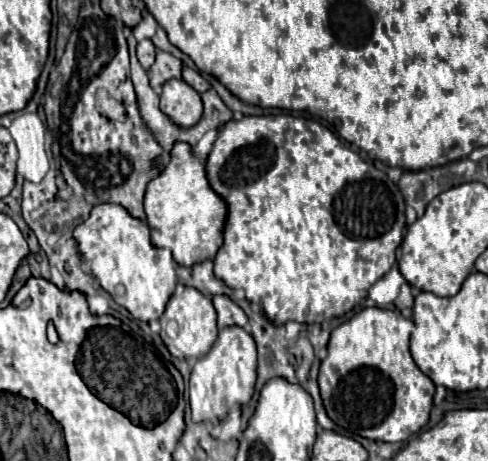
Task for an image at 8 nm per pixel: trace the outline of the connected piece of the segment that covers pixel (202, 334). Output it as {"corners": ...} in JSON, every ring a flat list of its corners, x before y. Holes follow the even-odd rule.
{"corners":[[178,287,174,291,174,295,170,297,162,317,160,317,160,325,162,325,162,331,160,331,160,337,164,341,164,345,168,347,168,351,178,357,178,359,188,359,188,357,202,357,206,355,206,351,210,351,212,343,216,341,216,335,218,335,218,327,216,327,216,311,214,311,214,305,212,305,212,299,206,297,204,293,200,293,198,289,194,287],[168,321,176,321,178,323,178,335,172,339,166,335,166,325]]}

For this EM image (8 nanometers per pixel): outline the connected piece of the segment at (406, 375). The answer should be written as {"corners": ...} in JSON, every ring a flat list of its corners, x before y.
{"corners":[[368,307,332,331,328,343,328,357,320,365,318,383,324,407,336,425,366,439,380,439,392,443,406,441,428,423,434,383,416,367,410,355,408,341,412,329,414,323,402,317,398,311]]}

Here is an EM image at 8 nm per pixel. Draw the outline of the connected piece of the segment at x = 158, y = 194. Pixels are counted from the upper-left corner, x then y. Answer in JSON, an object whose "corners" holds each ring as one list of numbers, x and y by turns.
{"corners":[[176,141,168,161,162,163,162,171,148,183,144,211,152,229,152,243,170,249,178,265,190,267,216,257,216,251,224,241,222,231,228,215,226,201,210,187,206,163,188,143]]}

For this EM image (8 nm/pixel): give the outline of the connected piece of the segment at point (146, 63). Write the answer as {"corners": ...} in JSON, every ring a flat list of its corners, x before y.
{"corners":[[144,39,138,43,138,61,142,63,144,69,150,69,156,59,156,47,150,39]]}

